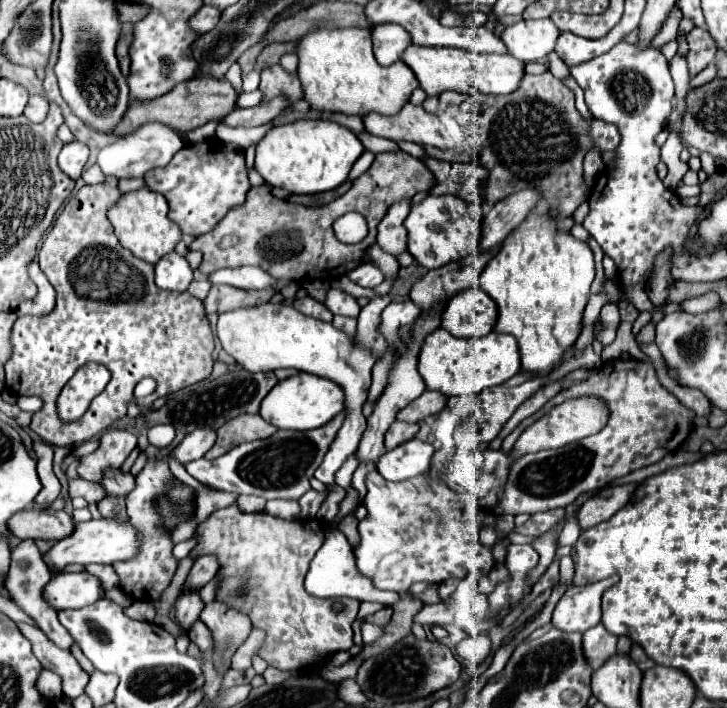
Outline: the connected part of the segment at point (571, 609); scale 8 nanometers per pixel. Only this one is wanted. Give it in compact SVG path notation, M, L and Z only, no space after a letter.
M611 576L587 586L571 586L553 610L553 626L565 632L585 632L601 622L601 596L617 582Z

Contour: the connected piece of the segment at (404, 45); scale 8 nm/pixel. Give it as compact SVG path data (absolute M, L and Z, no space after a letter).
M377 24L371 30L373 54L381 66L389 66L401 58L401 54L413 44L409 32L397 24Z

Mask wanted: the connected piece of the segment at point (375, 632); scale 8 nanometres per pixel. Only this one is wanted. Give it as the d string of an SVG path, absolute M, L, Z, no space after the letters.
M363 624L361 626L362 641L365 645L372 644L377 636L381 636L381 626L373 624Z

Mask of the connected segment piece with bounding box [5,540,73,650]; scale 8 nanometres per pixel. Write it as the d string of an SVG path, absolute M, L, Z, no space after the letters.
M23 540L19 542L13 552L11 552L11 570L7 574L7 582L5 582L5 588L9 592L9 598L19 606L23 608L31 618L35 618L35 622L39 624L39 628L45 632L45 636L55 644L55 646L61 646L63 650L71 650L73 646L73 638L67 634L67 630L61 626L59 618L57 618L57 610L47 606L47 602L41 598L41 590L43 586L51 580L51 572L49 568L45 566L43 558L41 558L41 552L37 550L35 542L33 540Z

